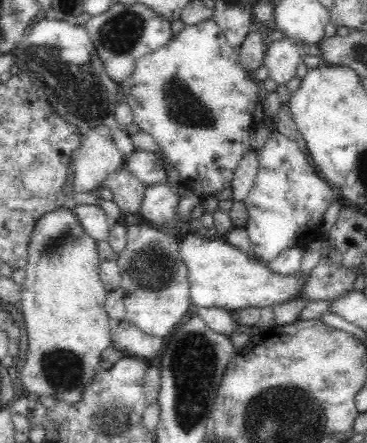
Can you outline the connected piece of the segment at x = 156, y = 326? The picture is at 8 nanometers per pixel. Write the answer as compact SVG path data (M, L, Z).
M146 221L127 226L126 245L118 254L117 264L122 274L120 287L126 294L126 319L151 336L169 336L191 306L187 265L181 259L175 235L169 235Z

